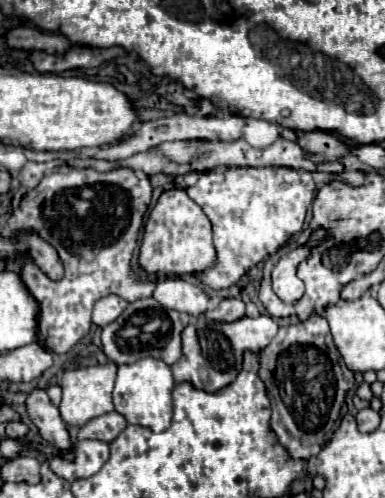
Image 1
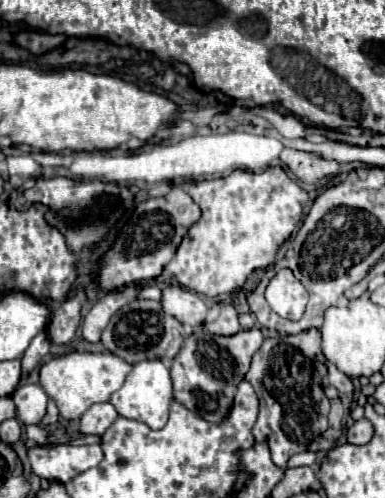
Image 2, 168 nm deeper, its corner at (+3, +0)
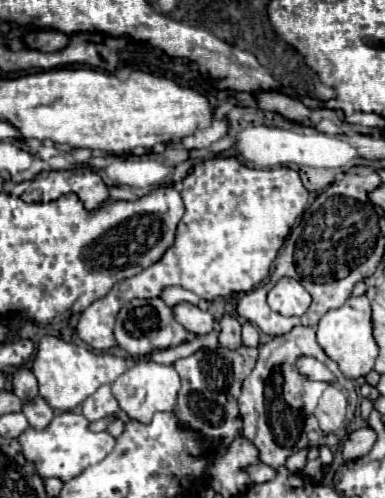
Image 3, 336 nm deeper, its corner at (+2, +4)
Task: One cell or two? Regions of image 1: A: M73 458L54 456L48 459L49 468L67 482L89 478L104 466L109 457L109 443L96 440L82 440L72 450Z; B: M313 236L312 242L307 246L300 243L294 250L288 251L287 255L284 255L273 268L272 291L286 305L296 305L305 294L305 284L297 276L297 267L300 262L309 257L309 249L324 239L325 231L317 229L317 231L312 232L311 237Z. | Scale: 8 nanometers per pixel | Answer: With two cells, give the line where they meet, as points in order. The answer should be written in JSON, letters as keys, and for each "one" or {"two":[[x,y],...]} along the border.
{"A":"one","B":"one"}

